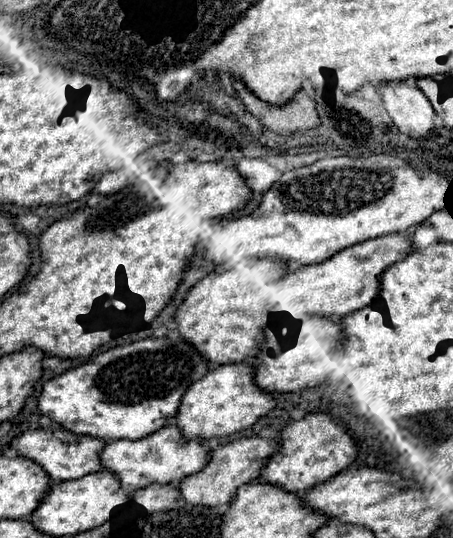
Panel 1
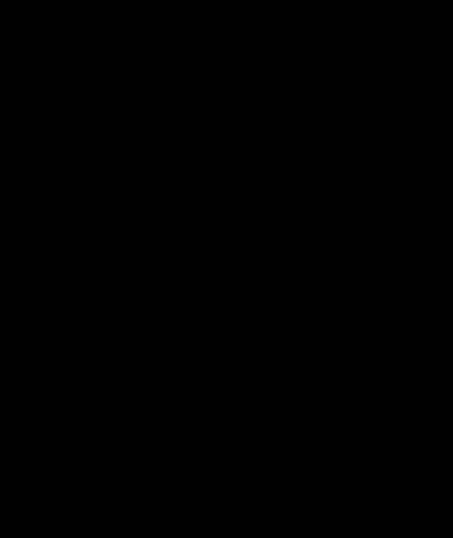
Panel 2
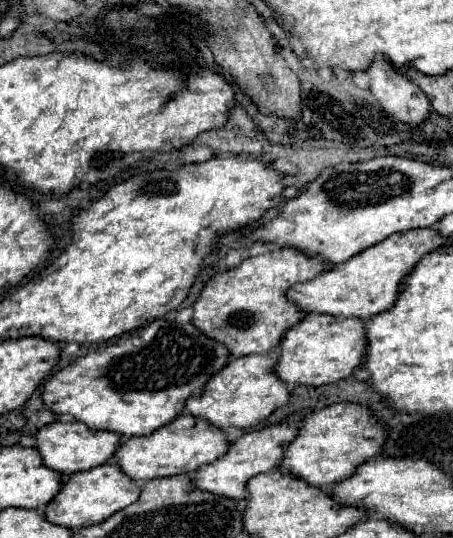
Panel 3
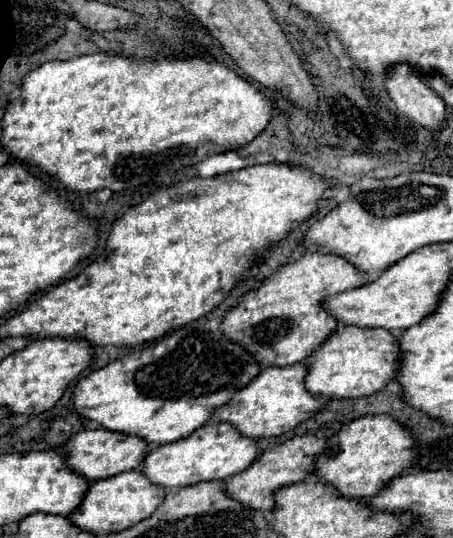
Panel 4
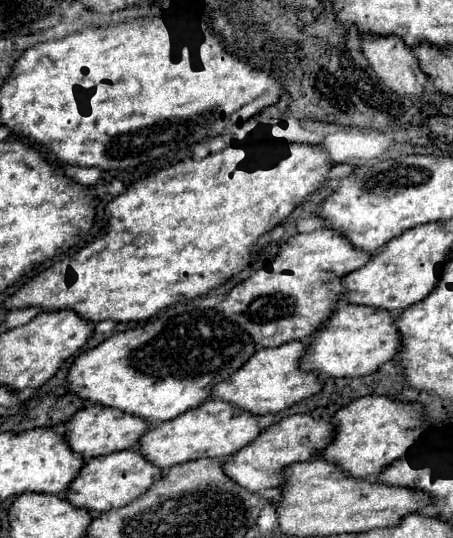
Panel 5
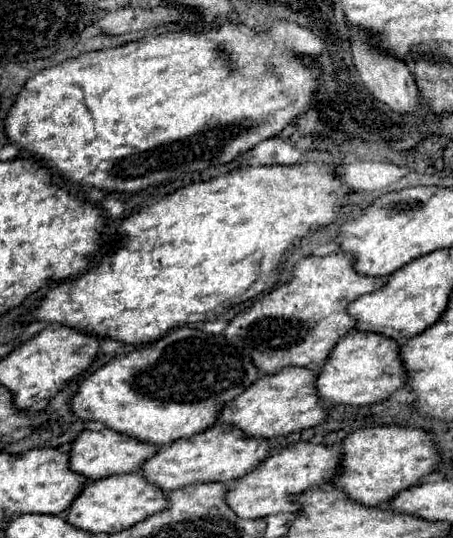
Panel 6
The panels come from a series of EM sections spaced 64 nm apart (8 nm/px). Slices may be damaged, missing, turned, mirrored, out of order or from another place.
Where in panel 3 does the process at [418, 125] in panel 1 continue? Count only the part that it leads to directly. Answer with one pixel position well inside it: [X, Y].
[411, 106]

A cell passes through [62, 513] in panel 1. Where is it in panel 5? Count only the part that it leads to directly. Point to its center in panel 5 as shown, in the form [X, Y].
[111, 482]

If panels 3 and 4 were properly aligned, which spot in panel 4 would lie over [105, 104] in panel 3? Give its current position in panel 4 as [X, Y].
[131, 113]

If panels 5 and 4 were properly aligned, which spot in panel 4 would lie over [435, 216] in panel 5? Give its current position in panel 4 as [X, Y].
[448, 234]

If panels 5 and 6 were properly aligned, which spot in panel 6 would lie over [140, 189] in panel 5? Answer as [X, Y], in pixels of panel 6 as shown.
[138, 214]

